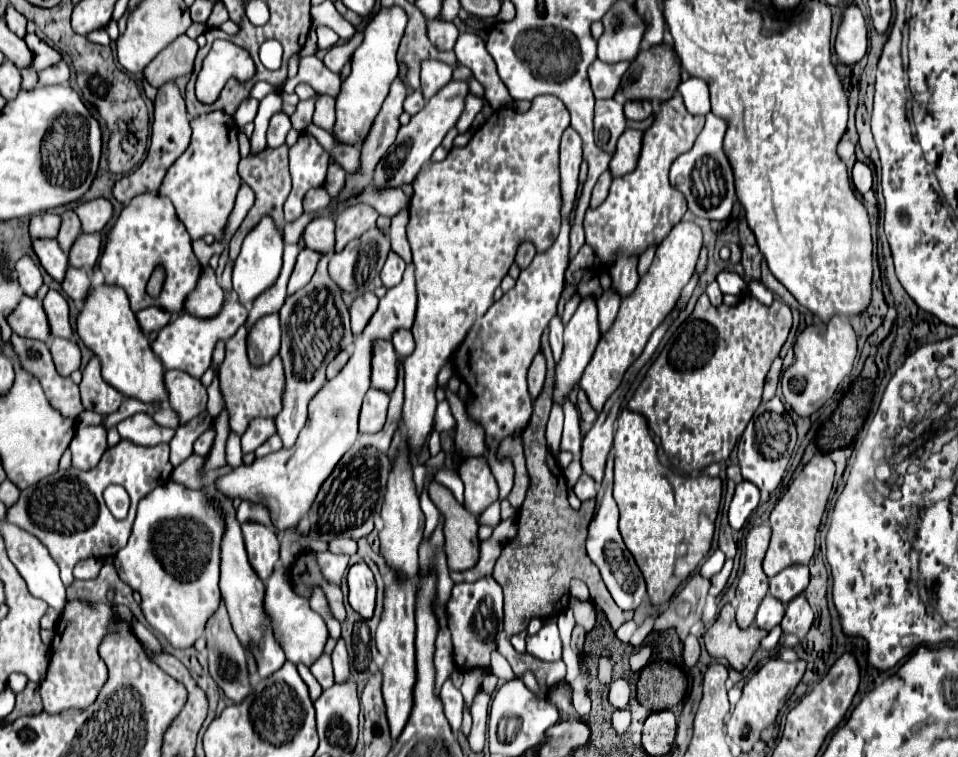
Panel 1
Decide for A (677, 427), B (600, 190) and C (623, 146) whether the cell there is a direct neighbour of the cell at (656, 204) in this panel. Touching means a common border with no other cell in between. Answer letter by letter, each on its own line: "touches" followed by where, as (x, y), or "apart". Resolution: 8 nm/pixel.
A: apart
B: touches (606, 196)
C: touches (638, 158)

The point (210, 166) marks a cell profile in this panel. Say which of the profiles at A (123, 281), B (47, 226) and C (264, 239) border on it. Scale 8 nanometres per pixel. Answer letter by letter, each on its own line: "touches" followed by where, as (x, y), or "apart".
A: touches (176, 214)
B: apart
C: apart

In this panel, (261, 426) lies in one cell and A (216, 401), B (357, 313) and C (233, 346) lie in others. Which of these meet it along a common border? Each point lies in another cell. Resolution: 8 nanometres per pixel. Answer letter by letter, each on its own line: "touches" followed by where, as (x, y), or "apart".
A: apart
B: apart
C: touches (253, 419)

